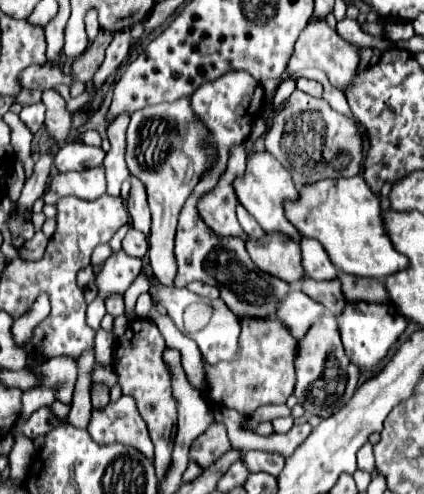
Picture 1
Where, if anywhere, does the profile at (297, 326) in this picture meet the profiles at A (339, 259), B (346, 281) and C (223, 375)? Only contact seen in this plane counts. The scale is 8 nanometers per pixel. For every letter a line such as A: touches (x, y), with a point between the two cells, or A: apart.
A: apart
B: apart
C: touches (288, 327)

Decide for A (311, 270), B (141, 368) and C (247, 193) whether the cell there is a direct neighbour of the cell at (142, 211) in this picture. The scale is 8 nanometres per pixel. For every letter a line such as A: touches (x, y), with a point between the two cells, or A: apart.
A: apart
B: apart
C: apart

